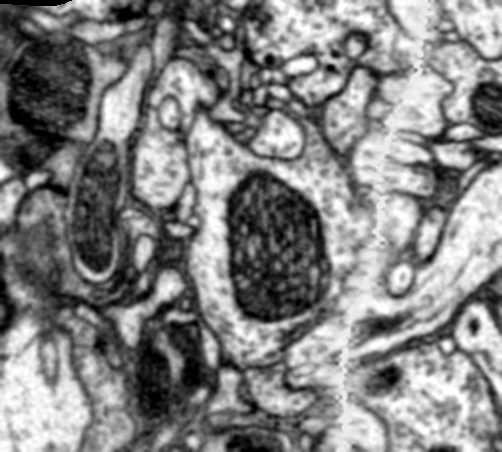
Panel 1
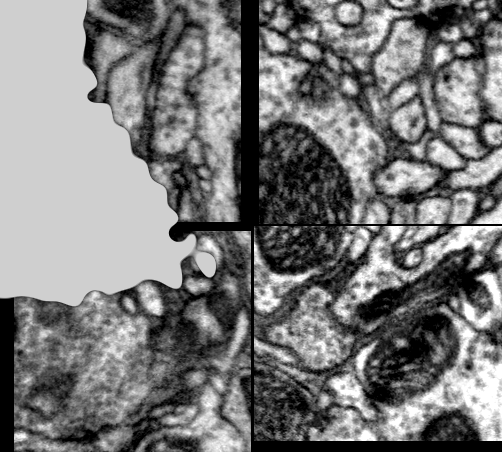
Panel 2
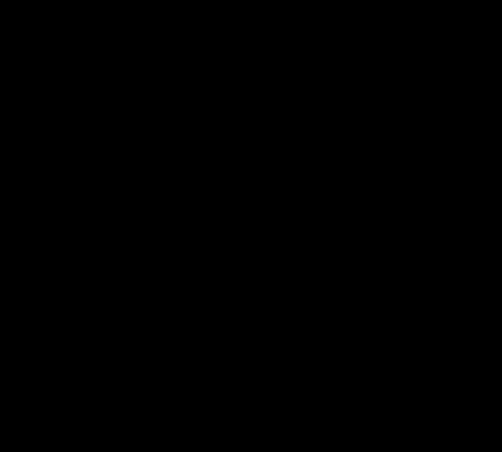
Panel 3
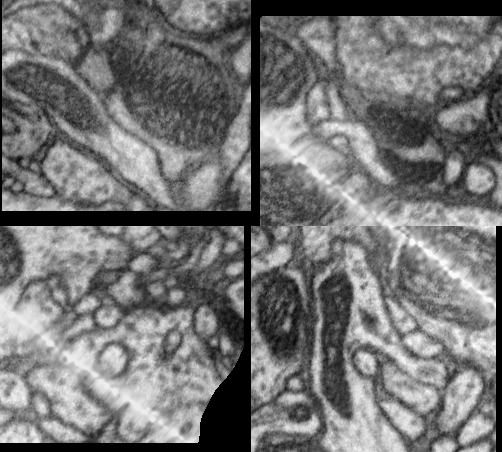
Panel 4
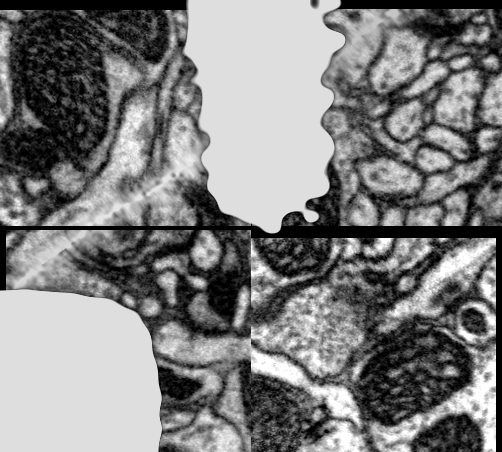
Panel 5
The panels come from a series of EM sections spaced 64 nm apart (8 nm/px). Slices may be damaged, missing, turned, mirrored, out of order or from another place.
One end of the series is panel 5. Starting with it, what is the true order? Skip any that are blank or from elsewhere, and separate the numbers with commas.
5, 2, 4, 1

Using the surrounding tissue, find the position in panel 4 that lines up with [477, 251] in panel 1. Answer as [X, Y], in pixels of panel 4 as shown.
[355, 445]

